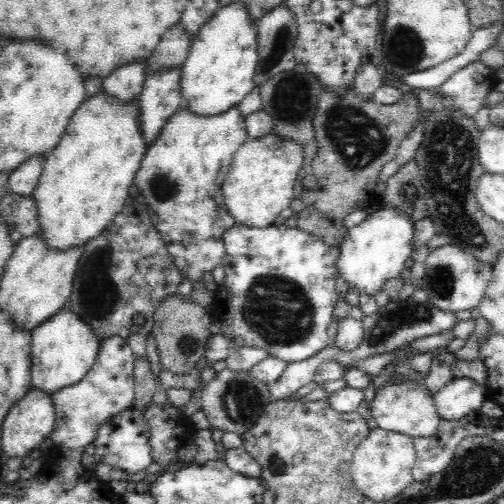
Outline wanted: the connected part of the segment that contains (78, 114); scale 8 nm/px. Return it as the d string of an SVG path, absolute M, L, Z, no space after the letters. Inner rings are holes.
M102 90L86 97L73 113L59 143L47 153L39 183L32 194L38 205L40 235L44 235L44 241L56 249L86 244L104 230L112 217L124 206L128 190L133 185L149 147L142 135L138 97L120 100L116 95Z

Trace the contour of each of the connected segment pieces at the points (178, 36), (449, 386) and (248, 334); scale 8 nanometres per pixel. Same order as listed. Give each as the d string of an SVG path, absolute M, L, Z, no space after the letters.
M181 24L170 26L160 37L158 45L154 48L147 60L146 74L151 75L157 70L166 67L182 66L188 59L193 36Z
M454 377L434 394L434 405L440 417L458 420L468 412L479 409L488 399L484 385L472 378Z
M236 223L224 233L223 241L225 253L221 265L225 277L214 290L212 306L224 310L226 322L235 336L240 336L246 346L260 347L270 356L287 363L306 360L327 347L326 332L339 298L336 291L339 247L326 244L314 233L283 224L256 227Z

